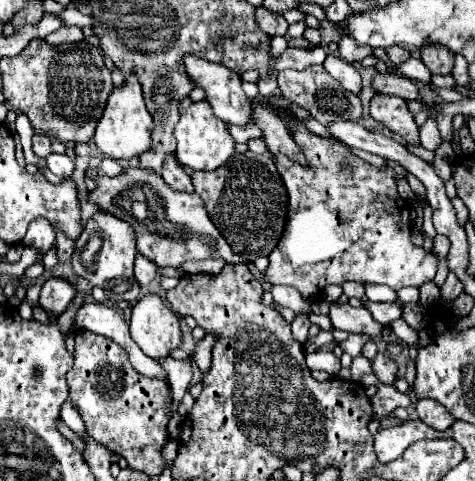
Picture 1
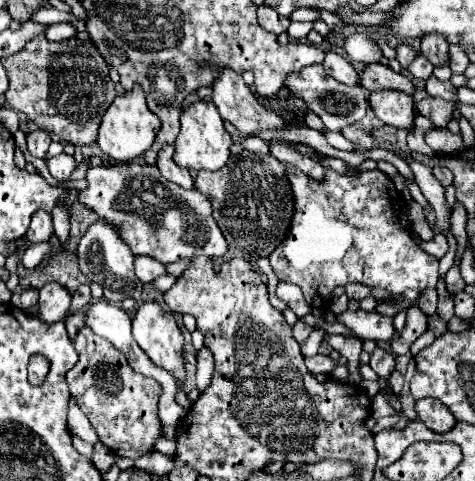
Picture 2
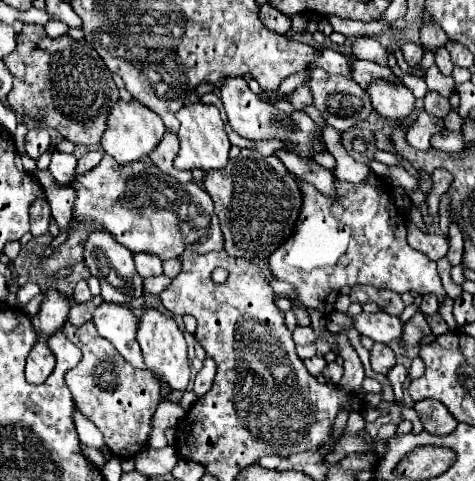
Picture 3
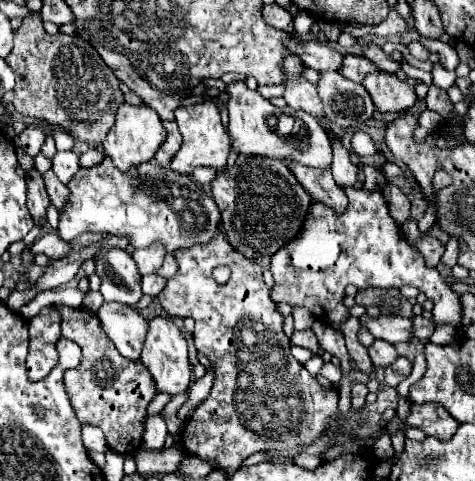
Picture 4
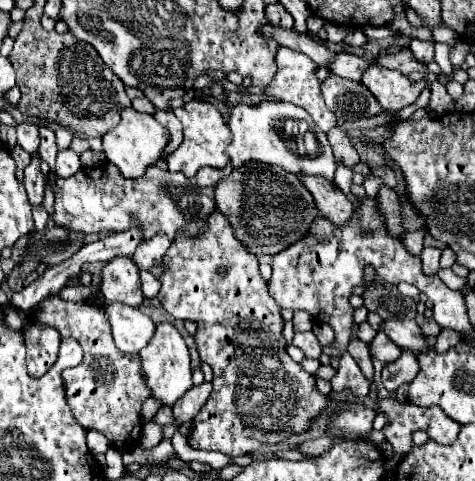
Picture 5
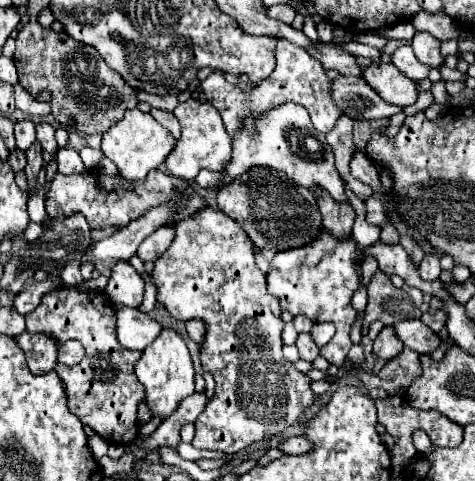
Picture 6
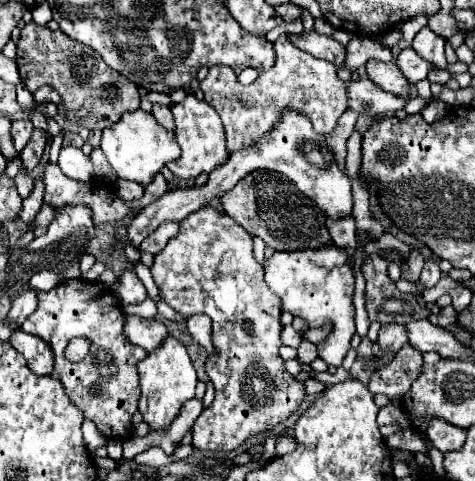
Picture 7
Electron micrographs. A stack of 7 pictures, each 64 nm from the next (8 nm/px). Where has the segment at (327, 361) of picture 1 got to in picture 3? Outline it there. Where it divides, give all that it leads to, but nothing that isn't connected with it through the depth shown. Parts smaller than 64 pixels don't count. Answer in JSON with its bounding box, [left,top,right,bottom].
[304,356,326,376]

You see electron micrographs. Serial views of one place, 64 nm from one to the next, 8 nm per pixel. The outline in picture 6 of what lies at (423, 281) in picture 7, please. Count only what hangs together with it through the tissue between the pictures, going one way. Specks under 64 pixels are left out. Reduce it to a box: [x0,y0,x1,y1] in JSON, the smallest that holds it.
[418,254,442,282]

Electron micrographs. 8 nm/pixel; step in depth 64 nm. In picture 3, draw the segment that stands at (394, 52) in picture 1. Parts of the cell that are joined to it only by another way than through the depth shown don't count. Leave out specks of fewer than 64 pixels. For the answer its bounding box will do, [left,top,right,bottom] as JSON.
[402,42,424,68]

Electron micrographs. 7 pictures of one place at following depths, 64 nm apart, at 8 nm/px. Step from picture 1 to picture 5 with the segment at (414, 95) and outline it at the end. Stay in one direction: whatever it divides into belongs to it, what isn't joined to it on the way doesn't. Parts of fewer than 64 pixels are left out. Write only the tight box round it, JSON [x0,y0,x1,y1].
[328,52,368,80]

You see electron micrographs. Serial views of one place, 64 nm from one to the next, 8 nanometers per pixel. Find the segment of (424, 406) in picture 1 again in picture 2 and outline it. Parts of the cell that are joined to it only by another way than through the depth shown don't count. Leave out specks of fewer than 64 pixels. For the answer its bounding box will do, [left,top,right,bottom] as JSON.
[416,398,456,434]

